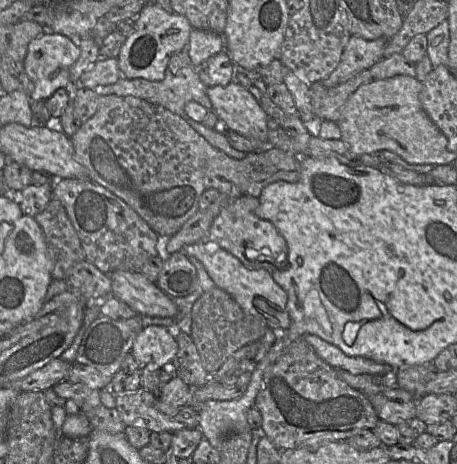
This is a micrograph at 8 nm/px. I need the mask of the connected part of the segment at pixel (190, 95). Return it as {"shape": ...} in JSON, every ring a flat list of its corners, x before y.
{"shape":[[189,65,181,68,178,73,166,69,165,78,162,81,150,81,144,78,127,79,121,78,114,84,98,86,94,90,102,97,106,95,133,96,144,99,161,107,170,110,174,114,188,118,185,115,185,107,191,101,196,101,211,110,211,102,207,95,208,87,199,77,197,66]]}

